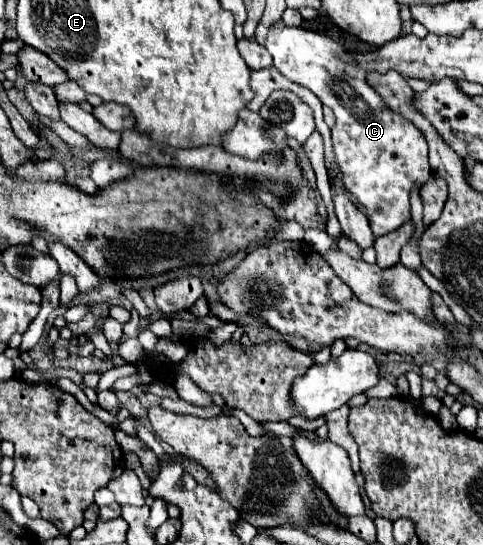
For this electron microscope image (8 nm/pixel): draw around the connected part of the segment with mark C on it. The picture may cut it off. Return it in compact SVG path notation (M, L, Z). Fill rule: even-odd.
M279 21L269 31L265 49L271 53L273 65L281 75L285 75L287 79L291 79L297 85L307 87L309 91L313 91L319 97L319 101L323 105L333 109L337 123L331 129L331 137L333 137L333 151L335 151L335 157L341 167L343 183L349 189L349 193L355 195L355 199L365 207L373 235L381 237L381 235L387 235L391 231L399 229L401 225L405 225L409 221L411 191L415 187L421 189L423 183L431 177L431 167L429 167L429 159L427 159L429 147L427 147L423 133L409 119L405 119L403 115L393 111L381 99L381 95L367 83L367 79L365 79L367 73L361 71L361 67L357 67L357 63L349 63L347 61L349 53L331 37L321 35L317 31L301 29L301 27L287 27L283 21Z

